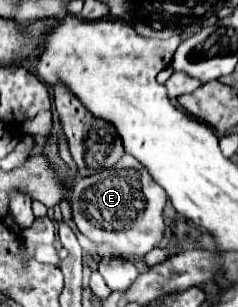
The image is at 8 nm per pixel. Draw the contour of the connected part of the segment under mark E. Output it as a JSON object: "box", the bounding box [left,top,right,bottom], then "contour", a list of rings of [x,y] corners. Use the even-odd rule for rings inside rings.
{"box":[72,155,168,257],"contour":[[[124,155],[114,167],[110,167],[106,171],[100,171],[92,177],[84,177],[84,179],[78,177],[74,187],[72,187],[72,209],[74,209],[74,223],[78,225],[78,229],[84,235],[88,235],[90,241],[110,243],[126,255],[140,255],[142,257],[162,241],[162,237],[164,237],[162,213],[164,213],[166,203],[168,203],[166,191],[158,183],[154,183],[148,169],[144,169],[144,165],[138,159],[134,159],[132,155]],[[136,193],[142,193],[144,207],[142,207],[142,203],[140,203],[140,207],[136,207],[138,197],[132,197]]]}

